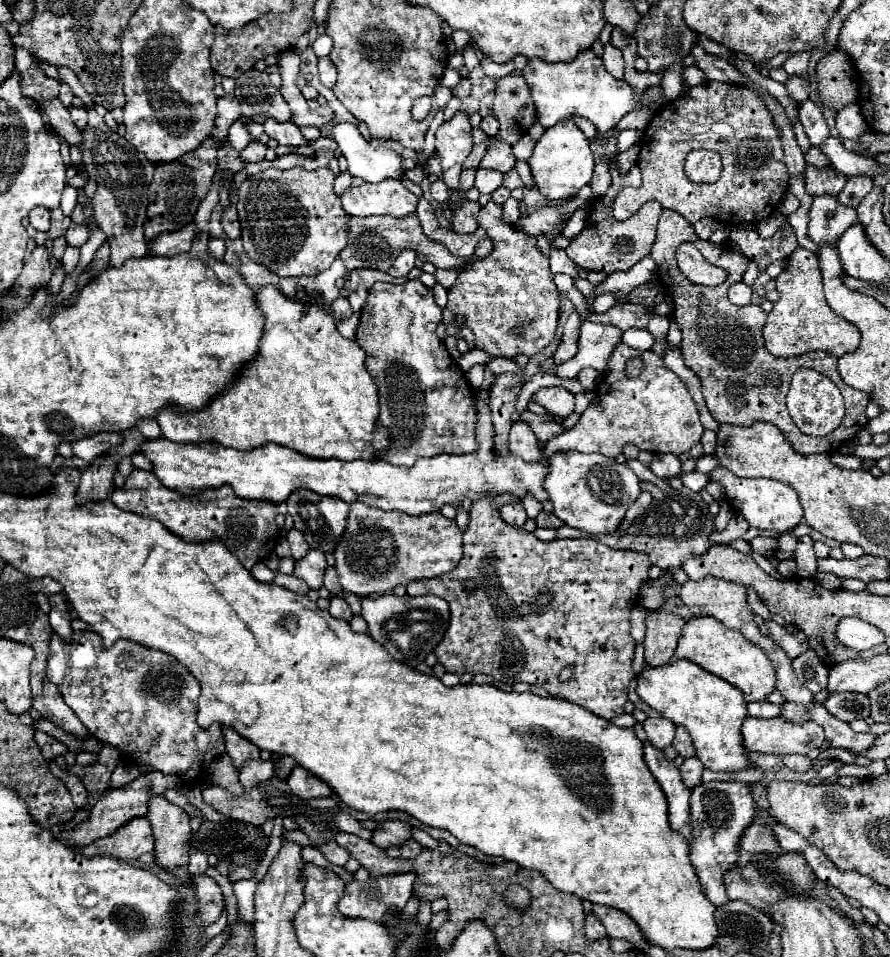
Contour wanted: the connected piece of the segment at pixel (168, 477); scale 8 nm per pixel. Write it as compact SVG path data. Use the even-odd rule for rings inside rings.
M475 394L475 412L477 412L477 444L479 448L471 454L455 456L441 454L433 458L419 458L411 468L393 466L385 460L313 460L301 456L279 444L265 444L261 448L241 452L225 448L215 442L205 444L175 444L165 438L149 440L143 444L143 454L153 462L157 478L163 486L173 488L181 494L195 494L209 488L221 488L229 484L239 498L245 500L265 500L265 502L287 502L287 498L299 490L307 488L319 496L335 496L351 502L365 502L379 510L397 510L409 516L423 516L439 512L445 504L461 504L465 498L471 502L485 496L509 494L513 498L533 496L539 502L549 500L543 480L549 474L545 462L525 462L519 456L495 454L495 428L491 422L489 404L479 400Z

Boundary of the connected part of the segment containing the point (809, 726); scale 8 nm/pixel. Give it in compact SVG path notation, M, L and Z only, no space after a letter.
M781 716L751 718L743 722L743 740L749 752L761 754L807 754L825 740L823 728L815 722L793 724Z

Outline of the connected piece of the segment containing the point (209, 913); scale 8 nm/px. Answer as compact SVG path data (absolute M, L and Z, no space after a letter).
M207 874L195 876L195 890L197 890L197 898L199 898L199 918L201 918L203 926L207 928L209 924L217 922L221 912L225 910L225 898L223 898L217 882L213 878L209 878Z

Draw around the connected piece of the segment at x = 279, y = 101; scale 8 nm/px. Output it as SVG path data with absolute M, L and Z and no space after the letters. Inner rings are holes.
M249 70L235 80L235 98L241 104L243 116L251 122L263 124L267 118L279 122L291 120L289 104L283 100L281 92L271 86L267 72Z

